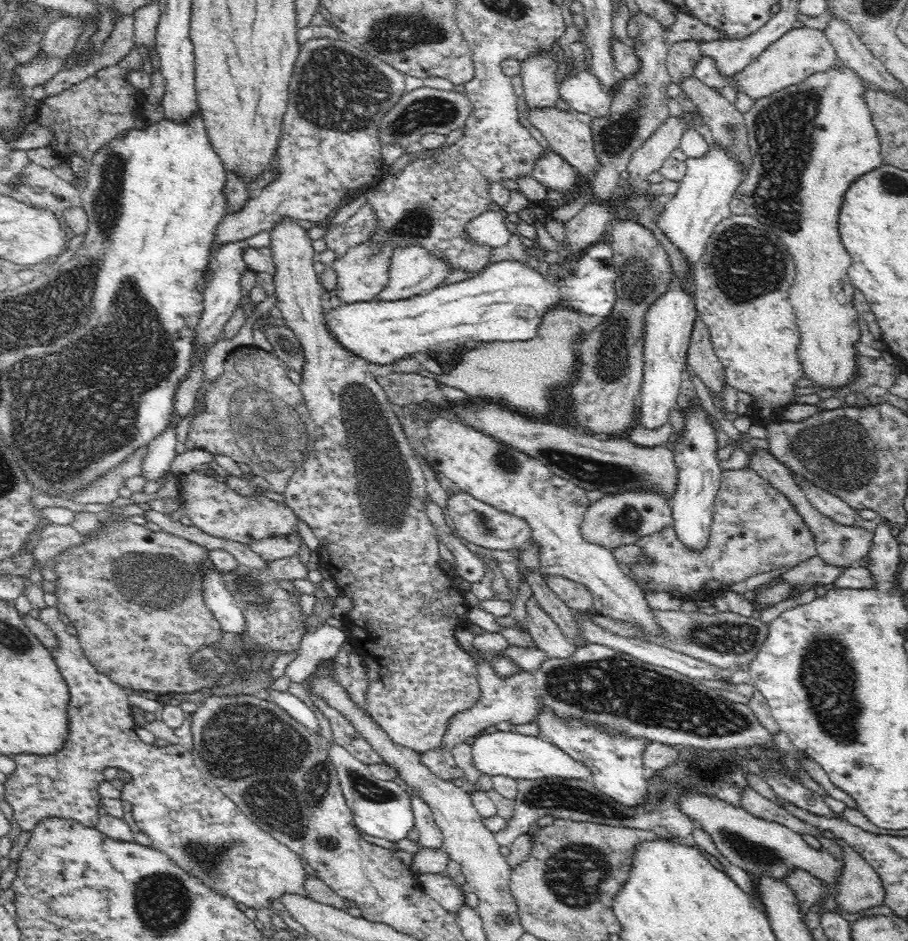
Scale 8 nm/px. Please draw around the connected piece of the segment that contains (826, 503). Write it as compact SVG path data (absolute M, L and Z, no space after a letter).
M796 475L795 481L802 487L807 500L814 506L814 509L830 518L833 522L853 526L857 511L851 508L840 497L827 492L826 490L810 483L802 475Z

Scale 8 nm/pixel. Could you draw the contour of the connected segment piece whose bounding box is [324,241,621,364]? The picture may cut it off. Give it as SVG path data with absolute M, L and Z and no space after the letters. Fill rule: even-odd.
M588 241L575 251L568 251L568 247L562 242L560 248L562 260L558 260L558 264L547 263L546 268L534 268L534 264L526 264L522 256L498 256L498 252L494 252L494 256L490 255L490 260L481 268L462 272L462 276L450 276L450 280L440 281L422 294L394 301L348 302L329 296L324 304L326 327L351 354L369 363L392 364L400 358L423 358L430 355L430 350L463 346L468 342L528 340L535 335L543 316L554 307L564 304L592 316L612 318L610 314L615 302L621 299L621 293L618 290L619 270L614 268L612 249L608 242L594 244L593 241ZM556 266L566 268L568 274L554 276L550 270Z

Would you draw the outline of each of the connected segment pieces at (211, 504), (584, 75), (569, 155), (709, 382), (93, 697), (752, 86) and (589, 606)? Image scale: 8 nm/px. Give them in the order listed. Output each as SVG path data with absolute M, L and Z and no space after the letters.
M194 472L182 478L182 486L182 500L188 518L193 526L207 534L248 545L263 539L292 537L299 532L297 514L286 504L278 504L266 496L241 496L226 483L216 482L216 477L208 478L202 472Z
M588 68L568 72L560 84L559 94L574 110L594 119L607 115L611 109L613 92L605 90Z
M558 107L533 108L528 110L529 120L548 140L548 150L566 160L578 174L591 177L599 168L599 162L594 150L594 141L590 124L578 120L572 112Z
M700 317L692 327L694 327L692 340L688 344L688 354L686 354L687 365L698 374L698 378L710 390L722 392L722 388L726 386L724 365L720 363L720 359L718 359L718 355L716 355L716 351L712 347L710 331L708 331L708 327Z
M45 607L39 610L39 619L48 625L58 638L58 646L51 649L62 676L70 686L70 704L68 704L68 736L62 748L54 754L36 756L36 754L12 754L16 770L3 781L5 799L12 807L13 817L21 830L31 832L41 820L47 818L72 819L77 823L94 827L96 820L102 818L98 814L100 799L99 783L106 781L104 768L125 770L130 776L158 776L158 780L134 780L126 782L121 789L124 802L132 806L132 816L136 818L136 828L149 836L151 846L162 852L175 866L186 870L199 882L206 884L210 890L230 898L241 907L260 910L271 909L274 900L281 900L284 895L307 896L305 879L308 876L302 864L302 858L291 848L278 841L271 834L262 830L257 824L246 817L232 800L220 791L220 788L207 778L198 768L194 754L180 744L170 744L159 747L145 743L134 730L134 721L139 719L137 710L128 701L126 688L110 679L87 659L78 638L68 634L66 620L56 607Z
M807 27L794 28L773 43L754 63L736 72L730 82L736 83L736 92L746 93L756 100L800 84L813 74L834 69L839 65L837 59L836 50L824 31Z
M541 574L545 578L546 585L571 609L597 613L596 607L594 607L594 597L590 595L590 591L586 587L566 578Z

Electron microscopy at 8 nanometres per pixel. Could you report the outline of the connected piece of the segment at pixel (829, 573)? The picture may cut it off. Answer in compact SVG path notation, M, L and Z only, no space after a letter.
M815 556L795 565L782 576L786 576L786 580L794 580L794 584L798 584L801 590L807 587L816 588L834 584L844 571L843 567L829 565L819 556Z

